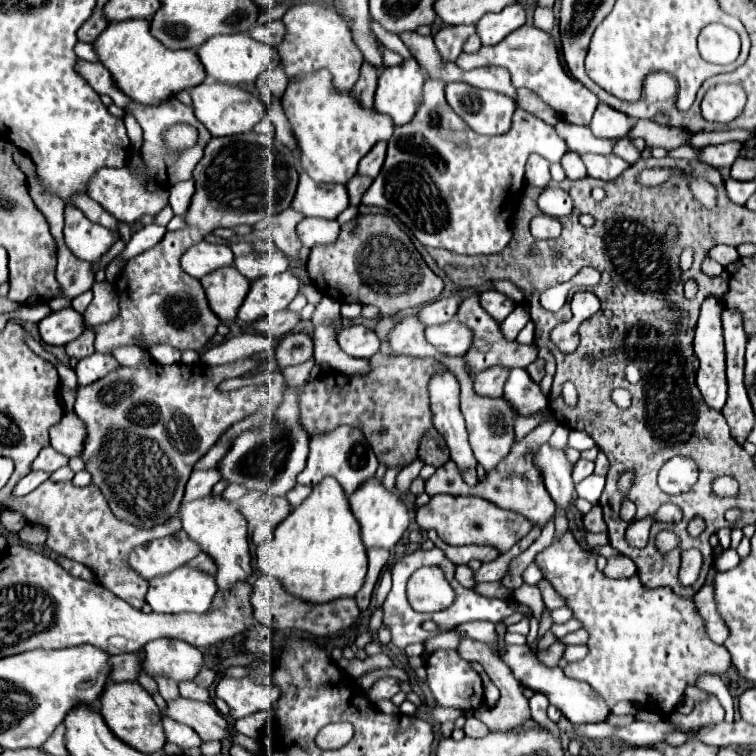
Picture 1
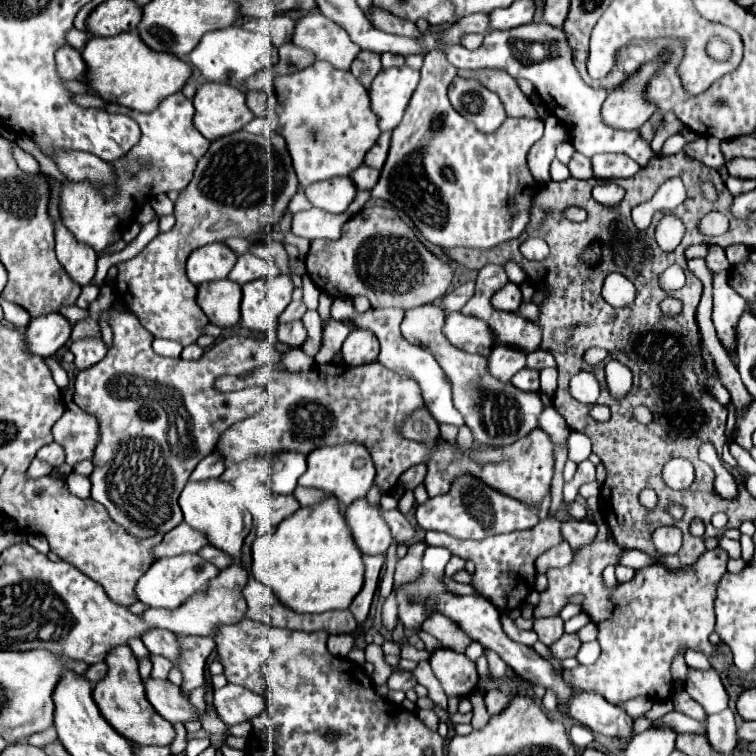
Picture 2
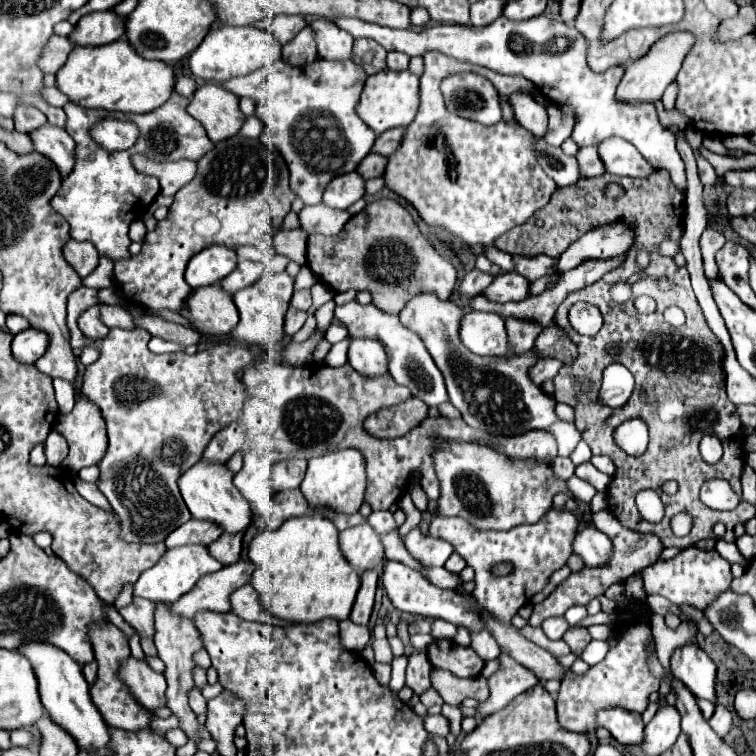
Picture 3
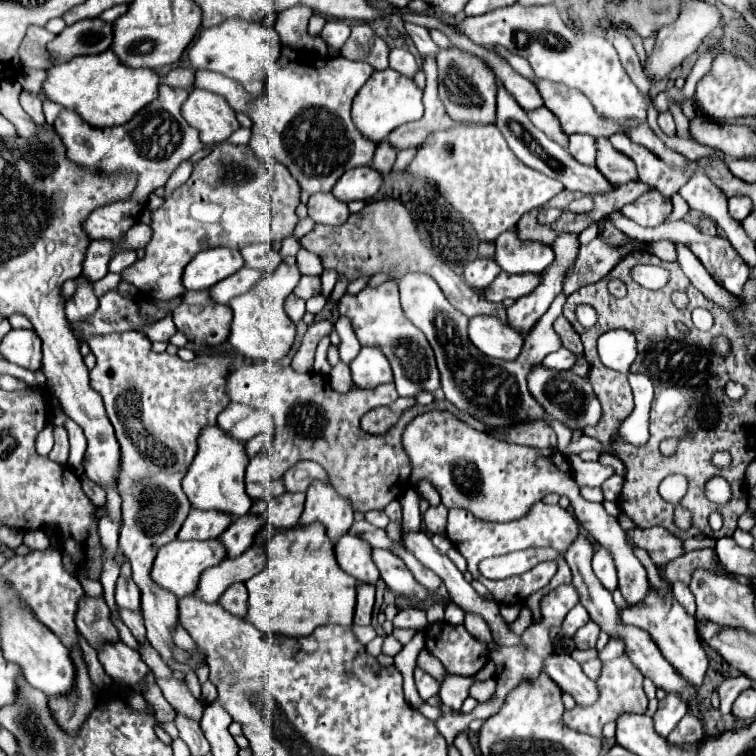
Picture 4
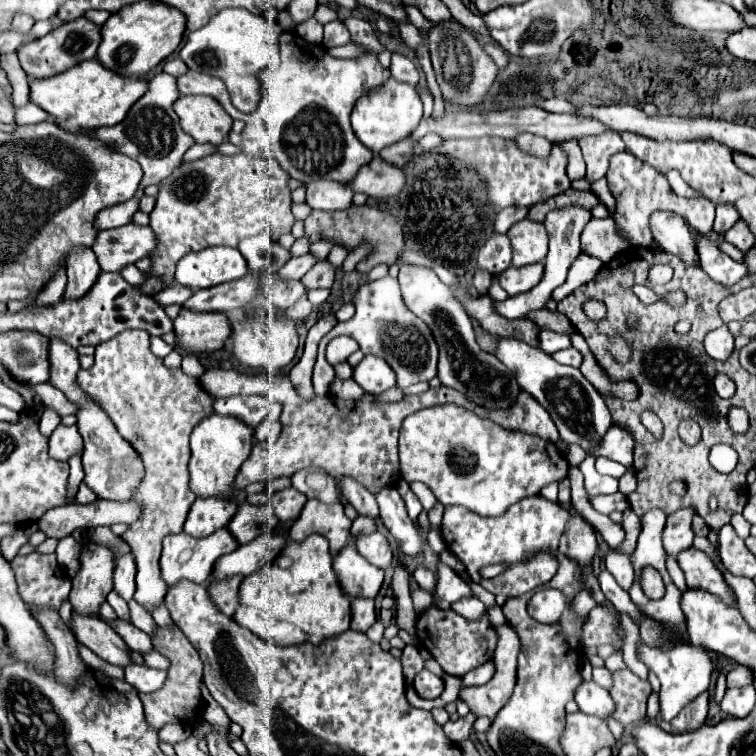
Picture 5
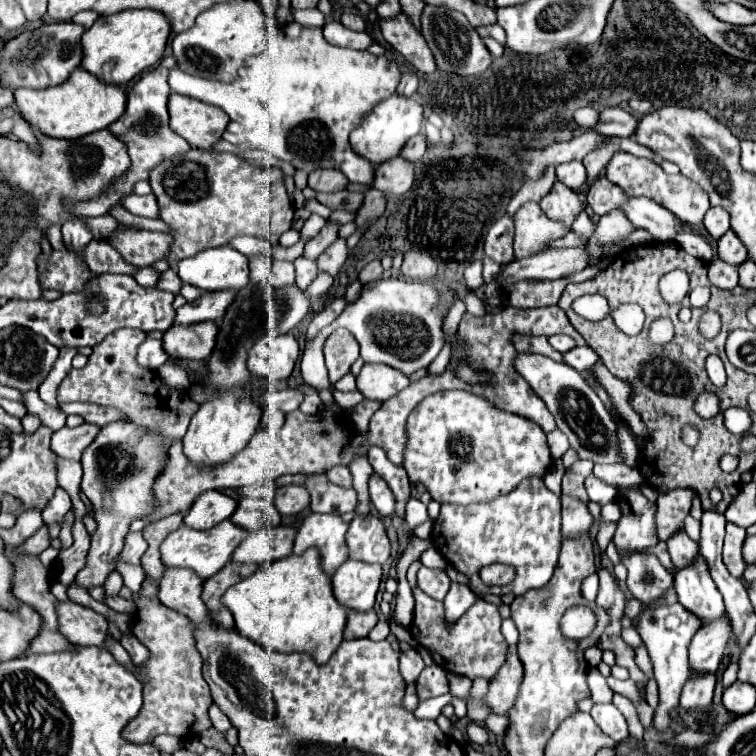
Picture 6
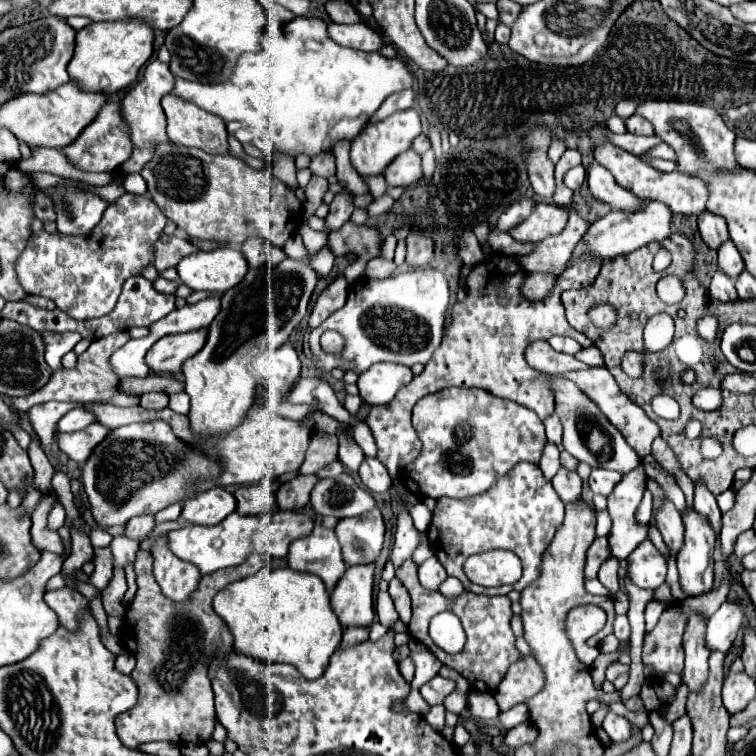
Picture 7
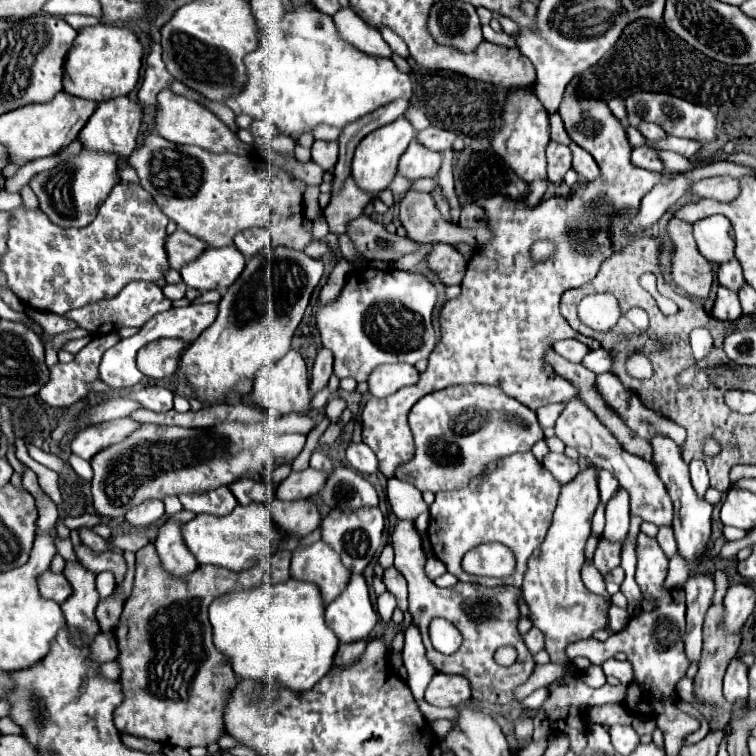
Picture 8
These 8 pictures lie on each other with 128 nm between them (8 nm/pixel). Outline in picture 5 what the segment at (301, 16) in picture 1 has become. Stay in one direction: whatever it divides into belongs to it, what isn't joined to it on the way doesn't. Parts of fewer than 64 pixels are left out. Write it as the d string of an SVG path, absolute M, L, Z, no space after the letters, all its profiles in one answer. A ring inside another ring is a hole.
M334 20L334 22L328 22L324 26L324 40L322 44L326 48L334 48L334 46L344 46L350 42L350 32L348 28L340 22L340 20Z

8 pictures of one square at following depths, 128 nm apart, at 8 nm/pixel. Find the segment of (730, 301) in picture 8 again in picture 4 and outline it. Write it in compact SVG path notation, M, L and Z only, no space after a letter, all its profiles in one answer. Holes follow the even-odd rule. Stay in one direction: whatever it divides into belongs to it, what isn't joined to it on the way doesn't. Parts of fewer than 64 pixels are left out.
M614 210L614 212L610 212L610 222L614 224L614 226L618 226L624 234L628 234L628 236L632 236L632 238L638 238L638 240L642 240L642 242L646 242L646 244L650 244L650 242L654 242L654 240L670 240L670 242L682 242L682 244L686 244L696 256L698 256L698 260L704 264L704 268L710 272L710 276L720 284L720 286L724 286L728 292L732 292L732 294L740 294L742 292L742 286L744 286L744 282L748 280L748 276L750 276L750 270L748 270L748 266L744 264L744 260L740 260L740 254L732 248L732 244L728 244L728 240L724 240L724 236L706 236L706 234L702 234L694 224L690 224L690 222L686 222L686 220L678 220L678 222L662 222L660 226L656 226L656 228L642 228L642 226L636 226L632 220L628 220L626 216L622 216L622 212L620 210Z

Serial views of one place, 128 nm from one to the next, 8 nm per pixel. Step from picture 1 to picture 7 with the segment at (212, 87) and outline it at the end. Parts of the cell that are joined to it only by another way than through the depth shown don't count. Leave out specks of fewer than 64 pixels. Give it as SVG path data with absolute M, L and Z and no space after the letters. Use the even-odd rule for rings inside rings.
M166 94L162 98L162 108L164 108L166 118L168 118L166 134L168 134L168 140L172 144L200 148L208 154L230 154L226 124L224 124L224 120L220 120L220 116L212 116L210 112L196 108L196 104L188 102L188 100L180 100L180 96L176 96L176 94Z

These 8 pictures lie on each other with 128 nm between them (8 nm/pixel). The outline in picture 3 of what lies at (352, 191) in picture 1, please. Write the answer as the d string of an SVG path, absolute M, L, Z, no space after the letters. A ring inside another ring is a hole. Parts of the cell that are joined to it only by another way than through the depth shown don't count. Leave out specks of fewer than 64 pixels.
M370 152L370 154L360 162L358 172L360 172L366 180L378 178L378 176L384 174L384 168L386 168L386 164L388 164L386 160L388 160L386 156L380 156L380 154L376 154L376 152Z

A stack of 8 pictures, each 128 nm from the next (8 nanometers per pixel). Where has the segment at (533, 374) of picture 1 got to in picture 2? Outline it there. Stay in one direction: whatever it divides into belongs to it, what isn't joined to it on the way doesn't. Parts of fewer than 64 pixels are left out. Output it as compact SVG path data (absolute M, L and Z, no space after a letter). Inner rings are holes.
M538 348L536 352L528 354L526 366L534 368L534 370L542 370L542 368L556 368L556 362L554 362L554 356L548 350Z

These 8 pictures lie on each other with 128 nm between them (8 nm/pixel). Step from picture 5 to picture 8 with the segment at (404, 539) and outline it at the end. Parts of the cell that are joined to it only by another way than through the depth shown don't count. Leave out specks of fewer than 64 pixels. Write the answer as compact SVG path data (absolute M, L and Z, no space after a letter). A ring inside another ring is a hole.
M348 442L346 460L350 462L352 468L356 468L362 474L376 474L378 472L376 454L364 442Z

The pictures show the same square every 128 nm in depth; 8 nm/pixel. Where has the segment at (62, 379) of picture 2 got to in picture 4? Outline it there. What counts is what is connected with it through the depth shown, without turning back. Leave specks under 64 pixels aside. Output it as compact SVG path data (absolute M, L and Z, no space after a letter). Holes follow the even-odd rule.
M72 420L66 422L66 430L68 430L68 436L70 436L70 458L68 458L68 466L78 476L82 476L84 474L82 458L84 458L84 452L86 452L86 438L82 434L82 428L76 422L72 422Z

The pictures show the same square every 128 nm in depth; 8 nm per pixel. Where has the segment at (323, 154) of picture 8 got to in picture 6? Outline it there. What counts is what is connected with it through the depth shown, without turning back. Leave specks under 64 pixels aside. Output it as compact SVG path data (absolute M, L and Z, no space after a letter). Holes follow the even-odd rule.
M312 172L308 176L308 186L312 190L324 190L324 192L330 192L330 190L342 190L344 186L348 184L346 176L342 172Z

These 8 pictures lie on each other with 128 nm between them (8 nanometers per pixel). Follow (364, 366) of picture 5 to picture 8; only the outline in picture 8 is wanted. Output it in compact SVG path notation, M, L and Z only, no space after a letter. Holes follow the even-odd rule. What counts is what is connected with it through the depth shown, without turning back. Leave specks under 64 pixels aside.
M384 364L384 366L378 366L368 378L370 394L376 396L376 398L390 396L396 390L400 390L402 386L416 384L418 376L420 376L418 370L410 364Z

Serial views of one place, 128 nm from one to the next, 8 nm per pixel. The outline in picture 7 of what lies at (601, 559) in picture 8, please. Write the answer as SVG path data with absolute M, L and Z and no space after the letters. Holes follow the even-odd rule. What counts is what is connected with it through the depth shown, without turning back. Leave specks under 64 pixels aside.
M608 556L606 562L600 566L600 572L598 572L598 580L610 590L610 596L614 596L620 590L618 566L620 566L620 560L616 560L614 556Z

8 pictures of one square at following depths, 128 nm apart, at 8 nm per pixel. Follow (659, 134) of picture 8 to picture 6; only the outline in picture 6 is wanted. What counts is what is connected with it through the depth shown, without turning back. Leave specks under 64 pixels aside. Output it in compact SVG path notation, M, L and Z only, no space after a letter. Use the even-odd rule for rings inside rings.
M604 108L600 112L600 122L596 130L606 136L632 136L636 132L638 118L622 108Z

